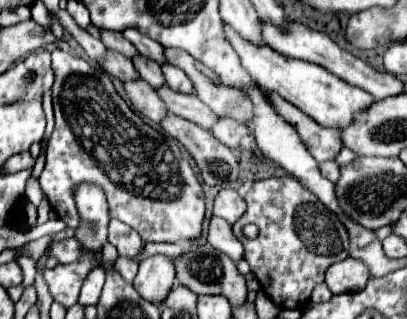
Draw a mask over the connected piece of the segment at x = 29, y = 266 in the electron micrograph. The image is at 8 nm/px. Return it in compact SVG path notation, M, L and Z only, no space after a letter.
M20 254L16 258L16 262L20 264L22 272L24 272L24 286L32 284L34 282L34 274L36 274L36 260L32 256L26 256L26 254Z

